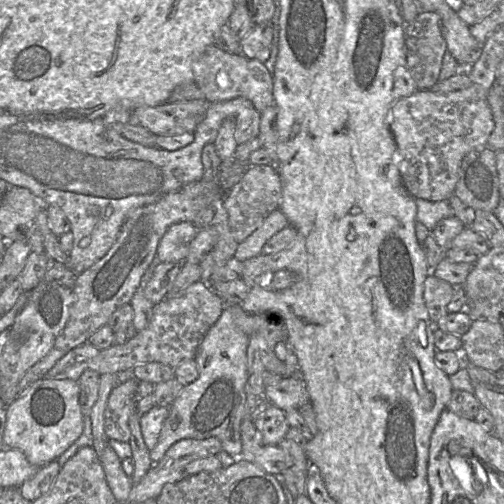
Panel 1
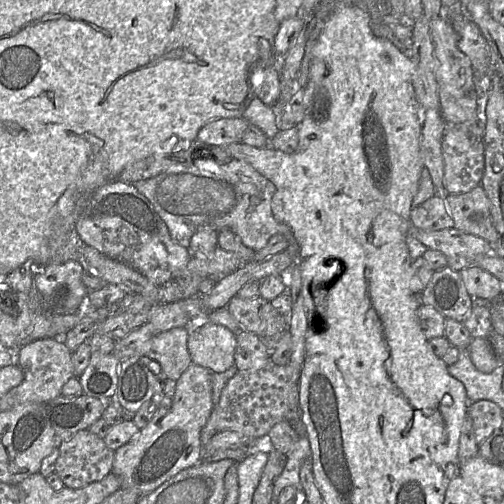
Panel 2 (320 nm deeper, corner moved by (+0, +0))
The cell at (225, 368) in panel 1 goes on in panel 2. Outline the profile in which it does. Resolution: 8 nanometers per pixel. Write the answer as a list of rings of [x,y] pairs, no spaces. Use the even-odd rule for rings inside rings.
[[[191,363],[176,382],[176,389],[170,407],[159,408],[151,421],[128,443],[115,450],[112,473],[121,483],[121,489],[135,489],[142,495],[156,490],[169,478],[202,460],[201,430],[213,410],[212,373],[202,366]]]

